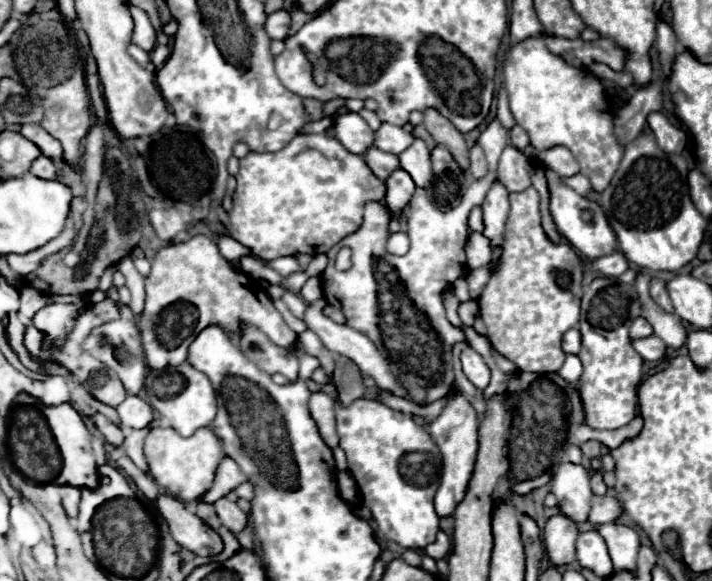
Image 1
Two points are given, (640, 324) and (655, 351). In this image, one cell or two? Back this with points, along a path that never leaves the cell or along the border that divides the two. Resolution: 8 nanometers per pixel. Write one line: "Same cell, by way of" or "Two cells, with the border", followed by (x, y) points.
Two cells, with the border (632, 340), (642, 339), (654, 334)

